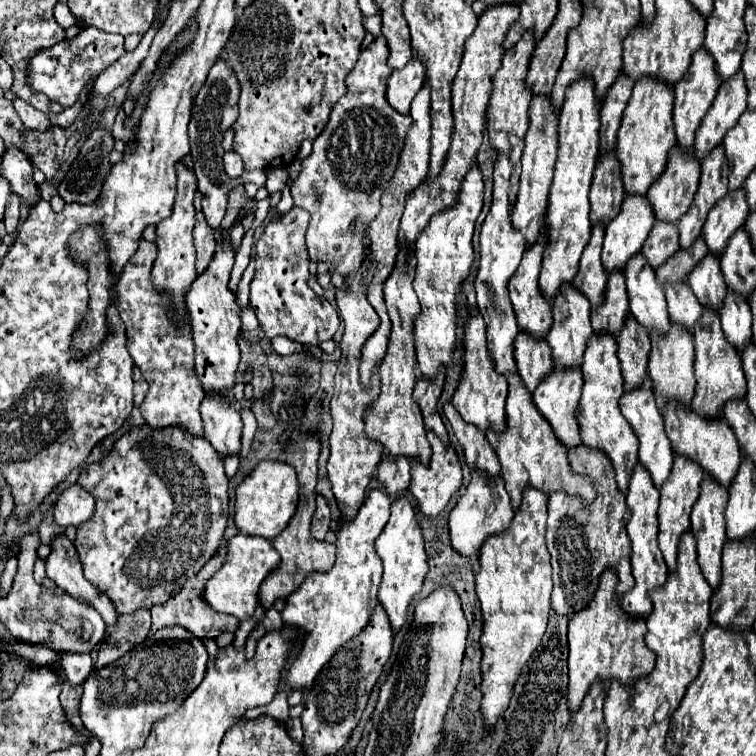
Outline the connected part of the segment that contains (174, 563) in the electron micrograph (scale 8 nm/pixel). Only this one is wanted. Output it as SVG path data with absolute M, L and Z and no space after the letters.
M147 423L125 433L107 457L87 465L77 481L95 497L93 517L77 529L75 549L83 563L83 575L99 587L121 615L135 609L151 609L177 595L185 581L193 577L215 553L223 539L229 515L229 497L223 459L205 441L183 427L151 427Z

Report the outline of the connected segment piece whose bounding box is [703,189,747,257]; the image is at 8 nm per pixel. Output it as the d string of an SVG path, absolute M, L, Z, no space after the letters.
M743 189L729 191L707 217L703 227L703 239L711 255L721 257L731 235L743 227L747 219L747 203L743 203Z

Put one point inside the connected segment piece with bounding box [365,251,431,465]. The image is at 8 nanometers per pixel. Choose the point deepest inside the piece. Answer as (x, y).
(394, 420)

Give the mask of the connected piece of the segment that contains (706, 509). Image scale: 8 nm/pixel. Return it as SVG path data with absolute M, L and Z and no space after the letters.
M703 479L701 483L701 497L697 499L693 511L691 511L691 533L697 541L697 561L701 565L701 571L707 579L707 583L717 591L721 583L721 553L725 545L725 507L727 507L727 491L719 489L719 485L713 479Z

